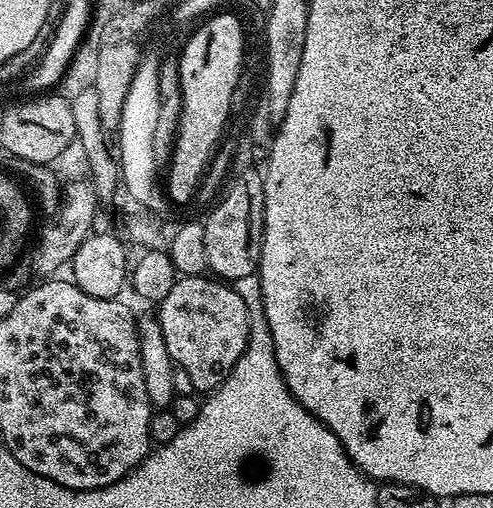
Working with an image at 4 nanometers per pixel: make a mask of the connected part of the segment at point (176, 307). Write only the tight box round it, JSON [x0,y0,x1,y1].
[157,276,251,394]

